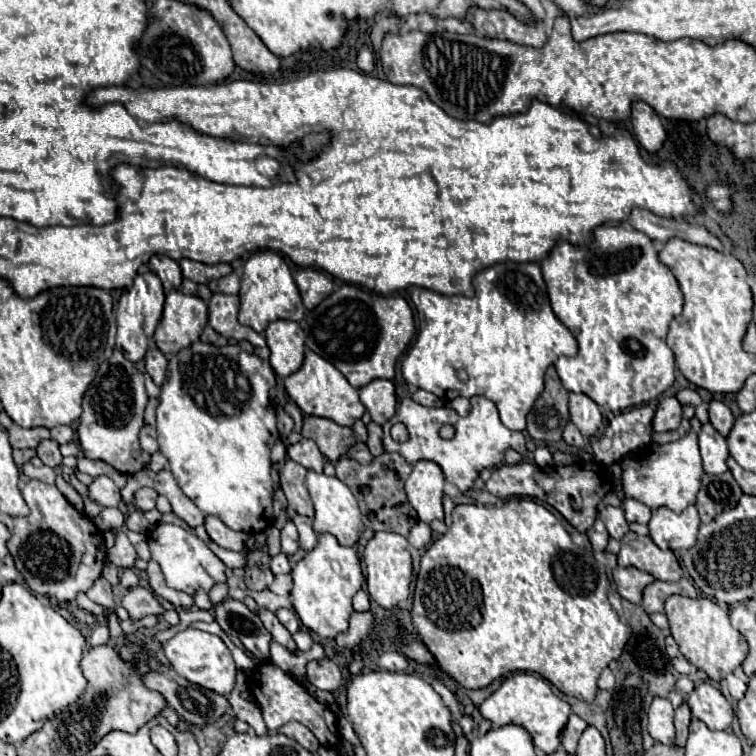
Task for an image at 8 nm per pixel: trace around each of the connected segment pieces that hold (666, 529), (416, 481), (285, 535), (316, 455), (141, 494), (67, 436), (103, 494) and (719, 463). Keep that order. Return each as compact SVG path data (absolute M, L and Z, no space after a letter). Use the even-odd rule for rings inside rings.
M687 506L683 512L673 512L669 508L659 508L649 520L649 530L653 542L661 550L681 550L691 548L697 540L699 514L693 506Z
M419 460L413 464L413 472L405 482L405 490L411 506L419 514L419 520L427 524L433 520L443 520L443 484L443 470L435 462Z
M287 522L287 526L281 530L281 551L287 556L293 556L297 550L299 550L297 528L293 522Z
M309 438L299 440L297 444L287 448L287 454L291 460L295 460L297 464L305 466L307 470L315 470L315 472L323 472L323 464L325 464L325 456L319 452L317 444Z
M139 488L135 492L135 506L143 510L153 510L157 502L157 492L153 488Z
M55 426L51 428L51 440L59 444L67 444L73 440L73 428L71 426Z
M97 476L93 480L93 484L89 486L89 498L95 500L99 506L105 506L105 508L117 506L121 502L119 488L107 476Z
M709 422L701 426L699 448L701 448L701 458L703 458L703 468L707 474L727 472L727 464L725 464L725 460L729 458L727 440Z

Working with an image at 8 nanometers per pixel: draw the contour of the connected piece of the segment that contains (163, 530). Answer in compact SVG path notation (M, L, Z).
M157 524L149 536L149 550L151 550L151 558L155 562L159 562L163 574L165 574L165 582L181 592L187 594L195 594L195 590L203 588L203 590L211 590L213 584L217 582L225 582L225 564L209 550L209 546L199 540L193 532L185 530L183 526L175 526L175 524Z

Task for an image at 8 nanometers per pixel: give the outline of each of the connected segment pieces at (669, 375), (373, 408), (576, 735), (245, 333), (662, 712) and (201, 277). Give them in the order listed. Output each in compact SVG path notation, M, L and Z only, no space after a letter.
M619 224L619 228L603 226L603 228L599 228L599 232L595 232L595 240L587 248L575 248L573 244L559 242L551 250L551 254L539 262L539 266L541 266L541 272L543 272L545 284L547 284L547 292L549 292L549 300L551 300L551 308L553 308L555 316L573 332L573 336L579 342L579 354L575 358L559 356L557 358L557 366L555 366L557 374L559 374L559 378L563 382L563 386L569 392L583 392L591 400L595 400L599 406L605 406L605 408L609 408L613 412L619 412L619 410L627 410L627 408L633 408L633 406L639 406L639 404L645 404L645 402L657 398L659 394L663 394L675 382L675 358L673 358L671 348L665 344L665 336L667 336L667 330L669 330L669 322L675 316L679 316L681 310L683 310L683 294L679 290L679 282L673 276L673 272L665 264L659 262L657 250L653 248L653 242L651 242L649 236L645 236L639 230L621 226L621 224Z
M373 380L367 386L359 390L361 402L371 414L371 420L377 424L385 424L387 420L393 418L397 410L397 398L395 398L395 388L389 380Z
M571 714L569 716L569 722L567 722L567 728L563 730L563 748L571 754L575 754L577 750L577 742L583 734L583 730L587 728L587 722L583 718L579 718L577 714Z
M213 294L209 300L209 324L215 332L231 340L247 340L253 346L265 346L265 338L257 334L253 328L241 326L237 322L239 312L239 296L227 294Z
M653 698L651 708L647 712L649 722L647 730L655 742L661 744L673 744L675 740L675 728L673 728L673 706L667 698Z
M181 260L179 266L181 266L183 276L197 284L207 284L209 280L219 280L231 272L229 264L209 266L209 264L201 264L201 262L193 262L193 260Z

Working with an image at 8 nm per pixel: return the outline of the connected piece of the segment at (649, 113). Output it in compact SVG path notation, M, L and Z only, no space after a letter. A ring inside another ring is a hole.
M633 102L633 112L631 112L631 124L633 124L633 134L639 140L639 144L649 150L657 152L665 140L665 128L657 116L657 112L645 104L645 102Z

